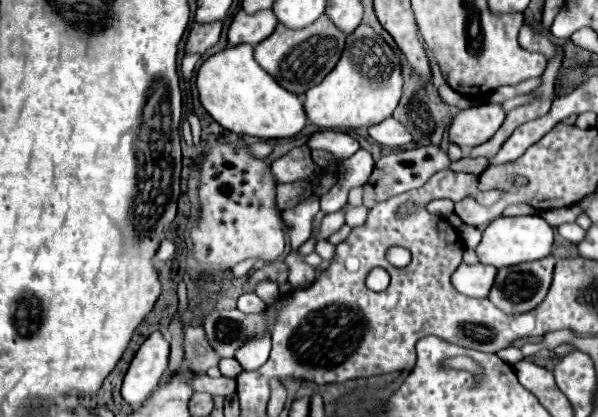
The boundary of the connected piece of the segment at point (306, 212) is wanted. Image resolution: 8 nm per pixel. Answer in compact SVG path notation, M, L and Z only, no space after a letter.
M308 197L298 207L292 207L292 209L282 213L282 219L288 227L288 235L290 235L290 241L292 241L292 251L294 249L298 251L298 247L312 237L314 217L316 217L318 211L320 211L320 199Z

